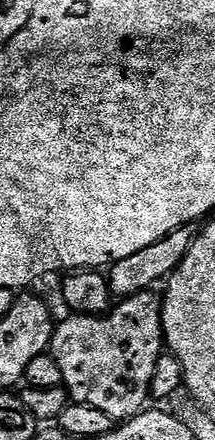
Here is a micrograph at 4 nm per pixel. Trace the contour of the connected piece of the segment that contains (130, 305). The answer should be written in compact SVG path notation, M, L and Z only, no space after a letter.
M151 292L136 293L125 297L115 307L98 317L68 315L64 322L55 326L50 352L62 367L62 379L68 396L77 405L98 407L113 422L123 423L129 417L137 417L149 404L152 380L160 357L165 356L166 344L163 329L161 302L152 298Z

